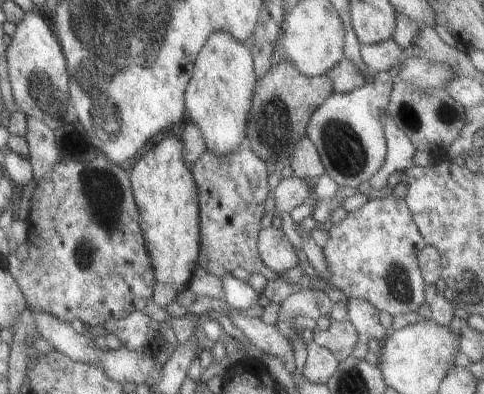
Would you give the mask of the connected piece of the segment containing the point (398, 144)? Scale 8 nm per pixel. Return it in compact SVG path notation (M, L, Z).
M381 113L379 120L385 135L385 160L382 167L367 179L370 187L377 190L386 185L386 179L392 171L401 172L412 166L416 151L412 142L394 125L388 115Z

